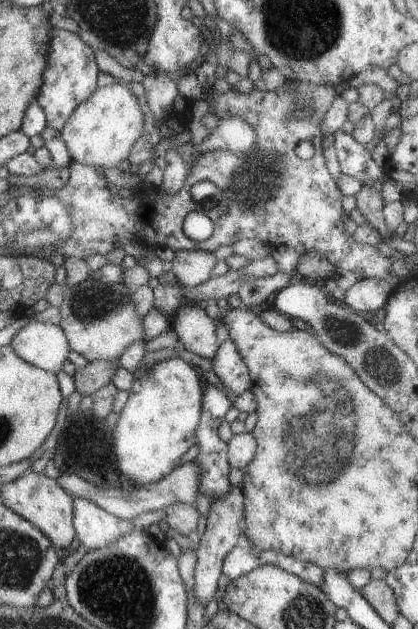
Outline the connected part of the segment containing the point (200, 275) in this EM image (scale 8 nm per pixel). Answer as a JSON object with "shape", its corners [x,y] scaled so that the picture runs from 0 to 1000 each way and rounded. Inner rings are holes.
{"shape":[[[428,397],[419,404],[411,436],[443,456],[462,456],[502,445],[522,417],[512,402],[490,397]]]}

